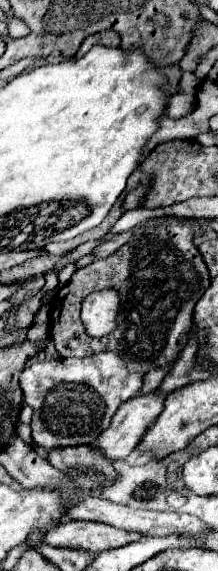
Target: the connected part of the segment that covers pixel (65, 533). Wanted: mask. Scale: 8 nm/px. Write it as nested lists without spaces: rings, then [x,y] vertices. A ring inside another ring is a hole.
[[[70,520],[66,524],[48,530],[44,542],[58,548],[72,548],[72,550],[90,550],[102,552],[110,548],[120,548],[124,544],[140,540],[142,534],[120,530],[100,522],[76,522]]]

